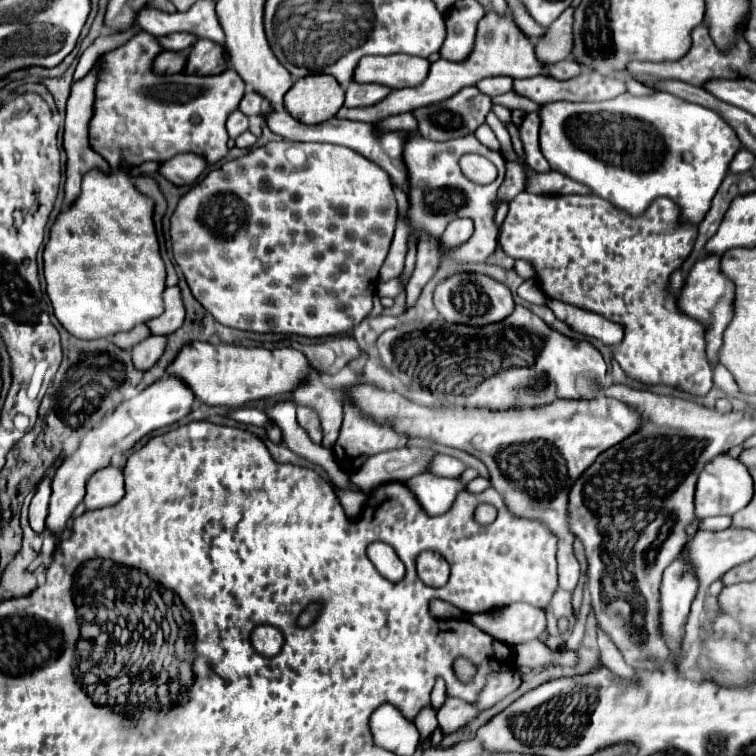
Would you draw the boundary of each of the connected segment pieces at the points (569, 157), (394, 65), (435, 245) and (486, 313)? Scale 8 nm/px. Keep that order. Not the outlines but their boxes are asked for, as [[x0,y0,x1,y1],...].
[[539,92,741,224],[353,54,429,90],[405,236,441,308],[433,272,513,326]]

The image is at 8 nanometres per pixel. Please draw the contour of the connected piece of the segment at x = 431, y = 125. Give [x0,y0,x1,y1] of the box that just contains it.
[413,86,493,140]

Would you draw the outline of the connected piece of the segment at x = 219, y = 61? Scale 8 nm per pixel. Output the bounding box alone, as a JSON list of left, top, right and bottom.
[187,40,227,74]

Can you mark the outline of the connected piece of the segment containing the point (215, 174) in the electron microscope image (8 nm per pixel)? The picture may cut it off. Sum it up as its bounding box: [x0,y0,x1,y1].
[171,142,397,336]

